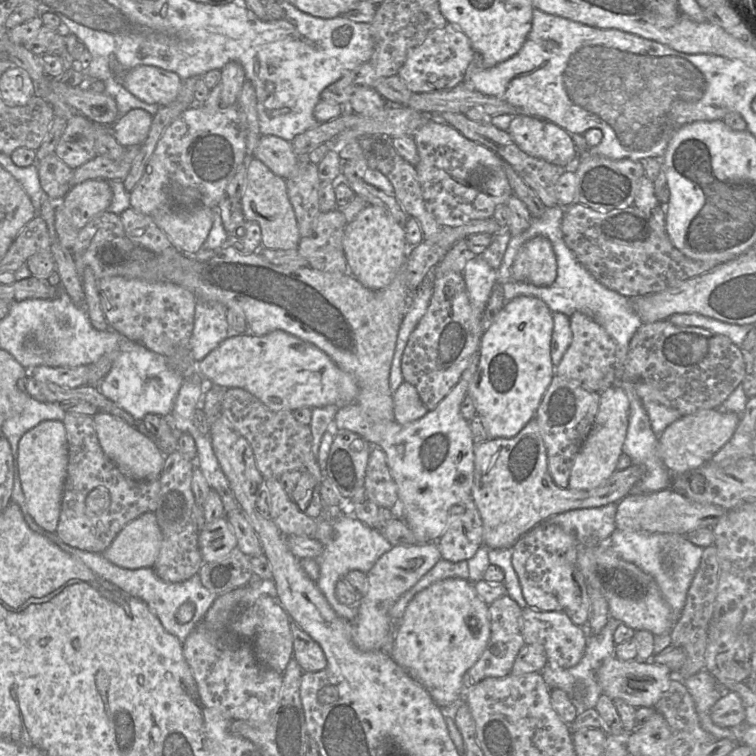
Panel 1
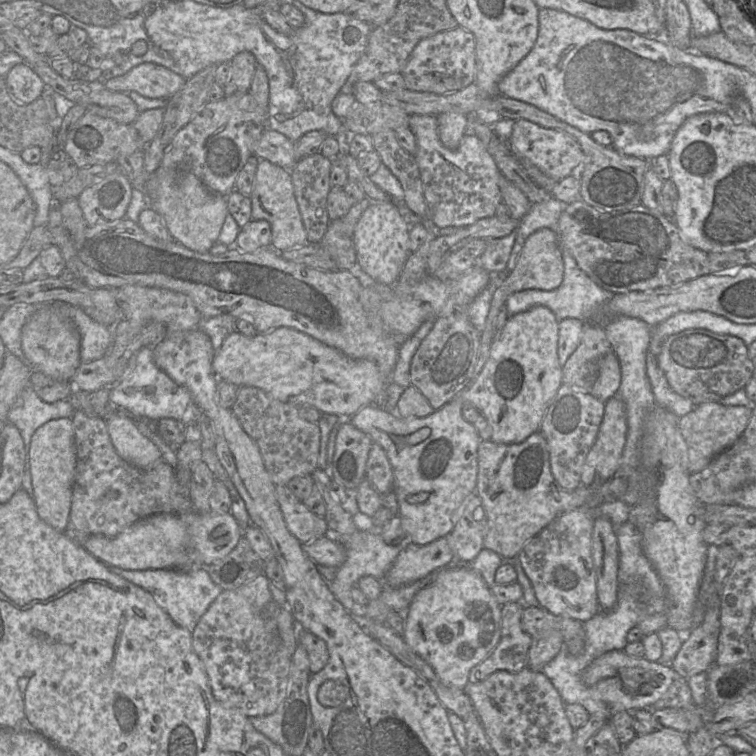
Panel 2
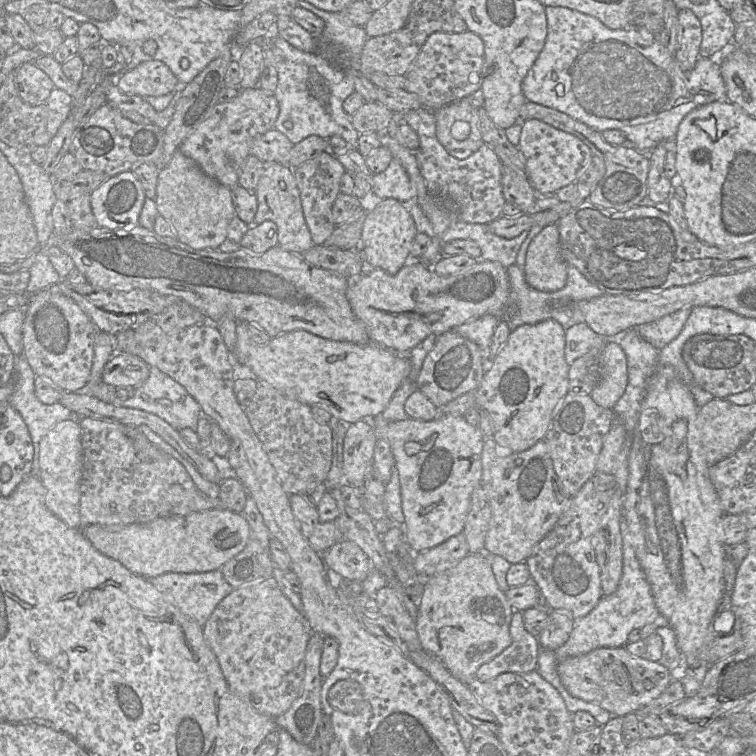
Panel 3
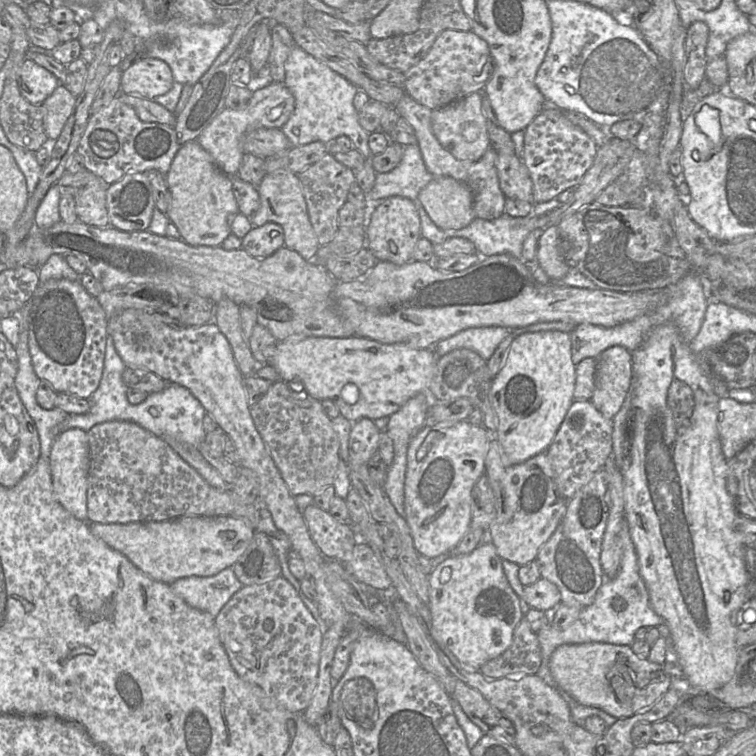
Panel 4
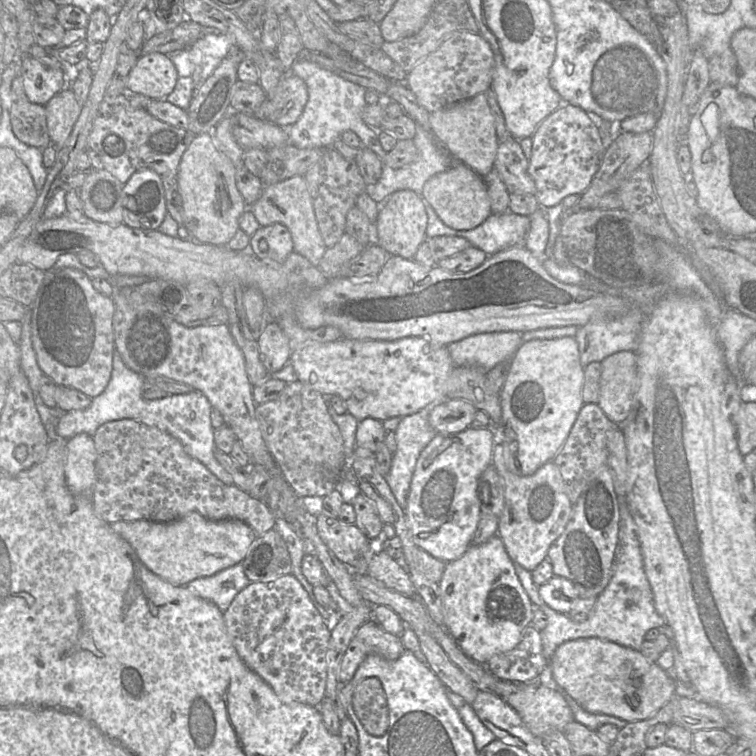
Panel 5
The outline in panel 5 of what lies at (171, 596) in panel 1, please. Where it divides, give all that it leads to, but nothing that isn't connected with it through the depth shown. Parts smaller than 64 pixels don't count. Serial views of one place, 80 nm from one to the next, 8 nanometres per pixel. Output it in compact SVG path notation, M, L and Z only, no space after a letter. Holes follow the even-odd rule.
M238 563L212 576L192 580L185 587L192 594L213 602L224 612L234 597L250 583L243 565Z

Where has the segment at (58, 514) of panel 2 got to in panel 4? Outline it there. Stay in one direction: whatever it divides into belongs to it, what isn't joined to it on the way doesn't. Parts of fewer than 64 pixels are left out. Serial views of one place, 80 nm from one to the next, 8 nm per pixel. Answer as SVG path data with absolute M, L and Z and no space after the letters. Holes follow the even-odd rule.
M71 428L60 432L52 444L49 460L55 499L76 519L86 521L90 464L87 433L79 428Z

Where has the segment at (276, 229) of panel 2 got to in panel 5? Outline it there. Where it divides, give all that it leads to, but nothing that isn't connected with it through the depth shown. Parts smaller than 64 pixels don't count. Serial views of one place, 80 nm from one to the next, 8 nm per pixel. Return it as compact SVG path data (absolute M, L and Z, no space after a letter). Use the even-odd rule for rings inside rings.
M303 176L264 185L260 198L248 209L254 214L261 227L282 224L291 233L294 251L305 257L312 265L319 265L327 246L320 234L311 196Z

